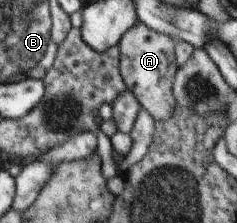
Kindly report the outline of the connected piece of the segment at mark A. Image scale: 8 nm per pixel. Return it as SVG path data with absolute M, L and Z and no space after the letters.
M137 22L119 40L120 76L128 90L133 92L140 106L151 114L153 120L167 120L171 112L177 108L175 96L172 94L175 72L178 70L175 57L175 42L171 37Z

